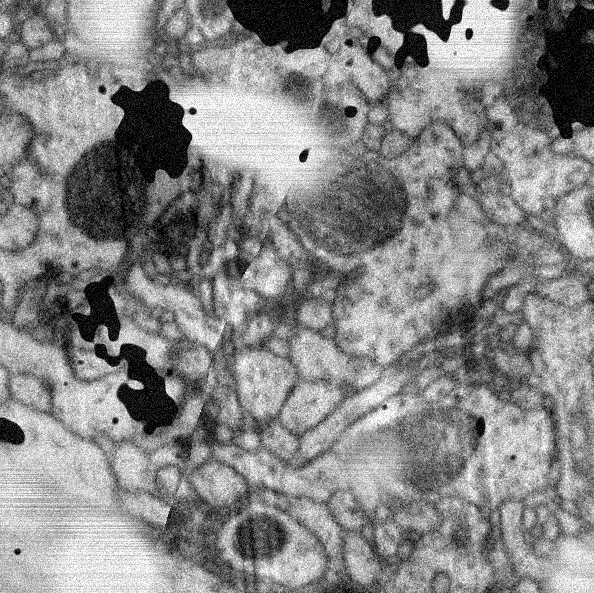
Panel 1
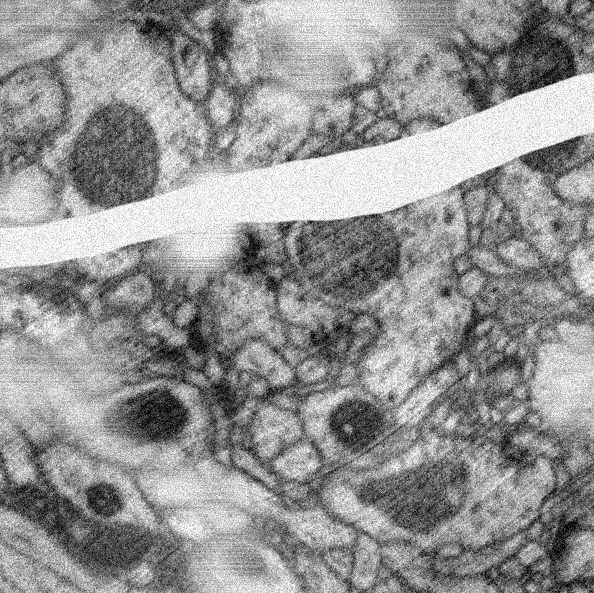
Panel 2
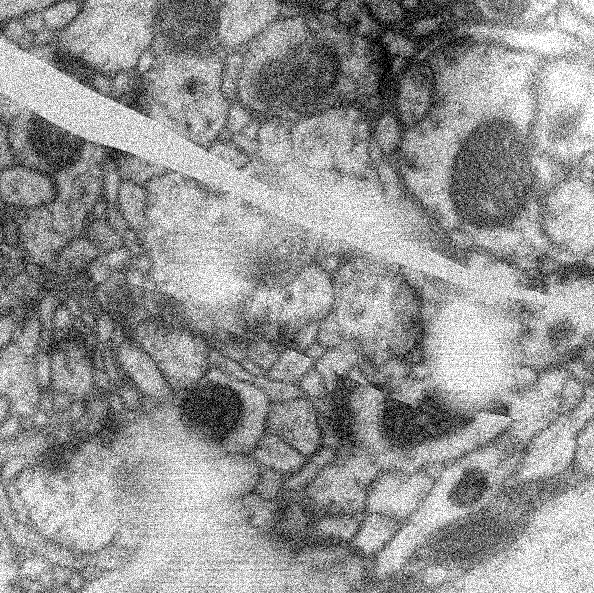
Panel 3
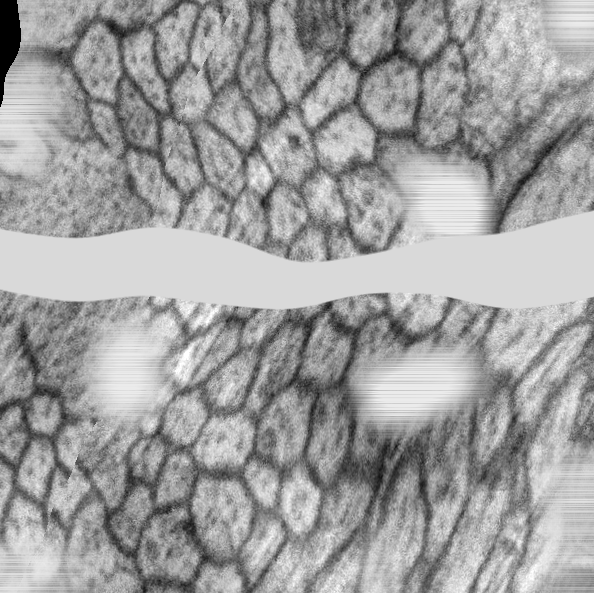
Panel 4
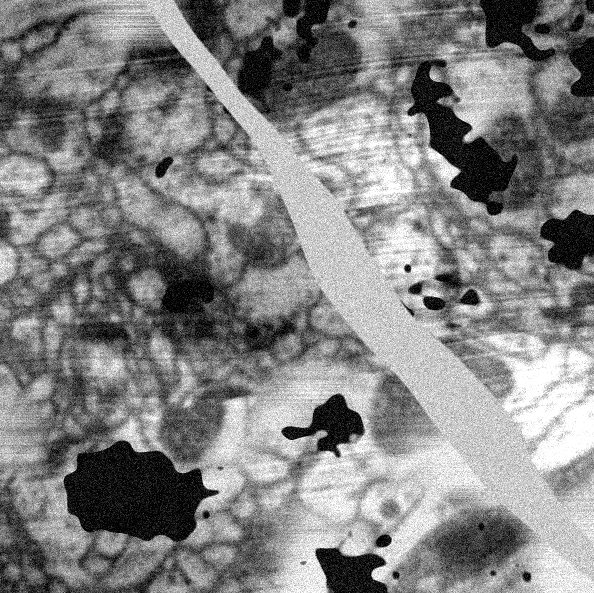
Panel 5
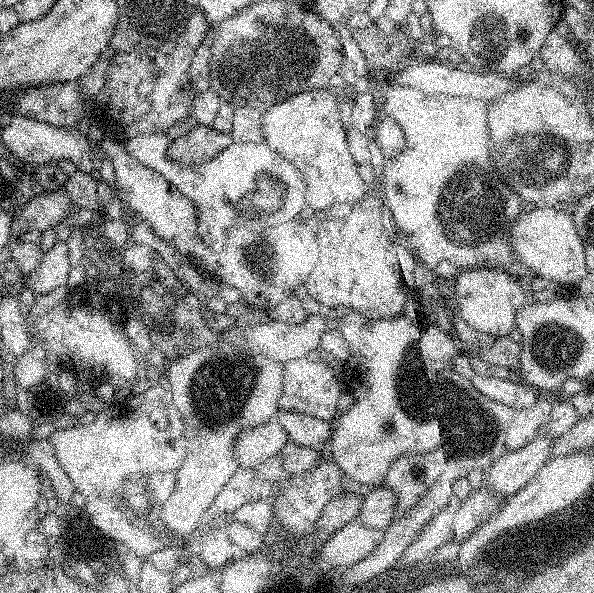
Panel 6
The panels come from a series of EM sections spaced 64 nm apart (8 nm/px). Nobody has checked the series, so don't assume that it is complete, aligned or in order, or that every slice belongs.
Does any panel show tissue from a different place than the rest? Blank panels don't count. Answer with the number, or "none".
4

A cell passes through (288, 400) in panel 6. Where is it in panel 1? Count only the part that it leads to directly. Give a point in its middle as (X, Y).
(264, 381)

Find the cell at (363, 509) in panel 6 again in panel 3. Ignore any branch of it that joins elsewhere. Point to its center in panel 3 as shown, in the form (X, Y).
(376, 529)

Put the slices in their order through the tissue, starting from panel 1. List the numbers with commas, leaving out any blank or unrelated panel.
1, 2, 3, 5, 6

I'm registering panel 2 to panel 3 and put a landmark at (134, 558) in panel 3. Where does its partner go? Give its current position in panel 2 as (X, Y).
(439, 573)

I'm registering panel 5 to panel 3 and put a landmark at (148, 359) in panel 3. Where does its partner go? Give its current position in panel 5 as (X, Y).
(171, 355)

